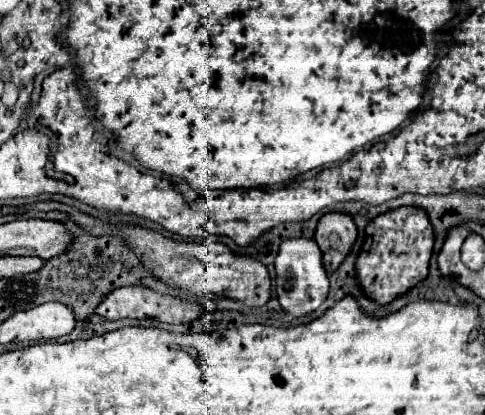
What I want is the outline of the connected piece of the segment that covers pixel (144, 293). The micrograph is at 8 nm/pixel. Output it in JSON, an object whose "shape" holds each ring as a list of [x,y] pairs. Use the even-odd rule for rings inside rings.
{"shape":[[[126,286],[126,288],[120,288],[120,290],[112,290],[112,294],[104,296],[104,302],[100,302],[98,308],[96,308],[96,314],[106,318],[106,320],[156,318],[156,320],[166,322],[166,324],[184,324],[184,322],[196,320],[202,314],[202,310],[204,308],[202,308],[200,302],[182,302],[174,296],[158,294],[158,292],[154,292],[150,288],[144,288],[144,286]]]}

